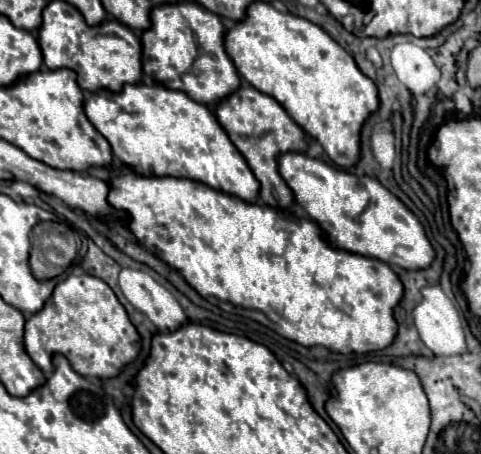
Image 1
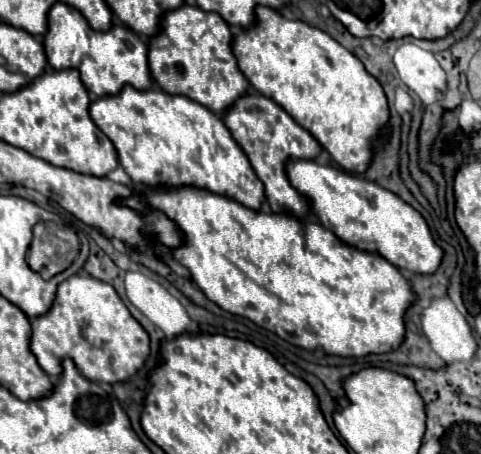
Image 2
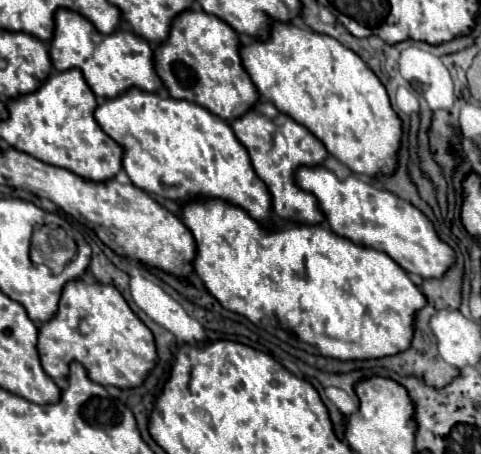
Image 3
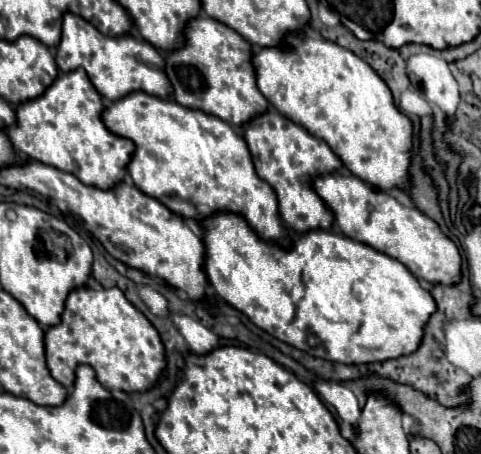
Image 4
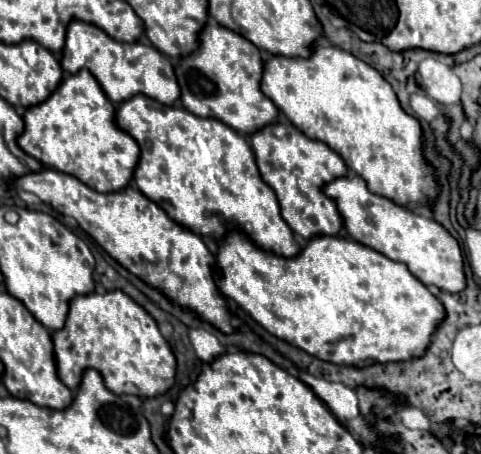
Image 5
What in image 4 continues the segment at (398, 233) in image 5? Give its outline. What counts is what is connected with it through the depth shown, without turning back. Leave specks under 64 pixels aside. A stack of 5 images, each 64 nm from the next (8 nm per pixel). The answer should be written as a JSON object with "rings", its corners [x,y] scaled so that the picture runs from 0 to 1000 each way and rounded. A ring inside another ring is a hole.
{"rings":[[[665,383],[649,392],[649,414],[690,463],[694,498],[703,498],[723,524],[807,559],[811,568],[836,577],[865,612],[894,626],[936,626],[956,612],[956,559],[948,537],[927,524],[911,493],[869,458],[832,449],[819,432],[765,410],[744,388],[711,392],[699,383]]]}

